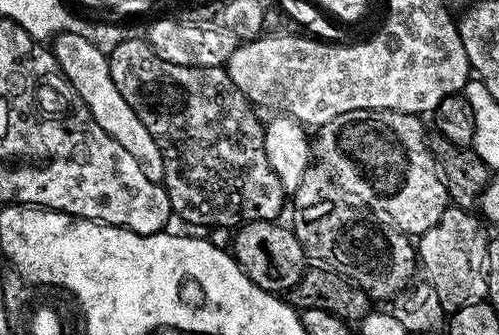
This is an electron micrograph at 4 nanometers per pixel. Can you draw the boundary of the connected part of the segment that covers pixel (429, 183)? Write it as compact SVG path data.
M375 110L375 118L377 120L385 120L387 124L391 124L399 134L401 134L401 138L405 138L405 142L409 144L409 162L411 162L411 182L407 184L407 188L405 188L405 192L401 192L401 194L382 194L381 196L397 196L397 204L381 204L381 210L384 215L387 215L386 221L390 223L390 225L394 226L396 230L402 230L404 234L408 236L418 236L423 234L429 228L433 228L433 224L437 224L437 220L441 220L441 216L445 211L447 211L447 207L449 205L449 195L447 193L447 183L444 182L443 176L440 170L440 167L437 165L435 160L435 155L431 153L429 149L429 134L428 131L423 131L423 122L424 119L417 114L406 114L405 112L397 112L396 110Z

